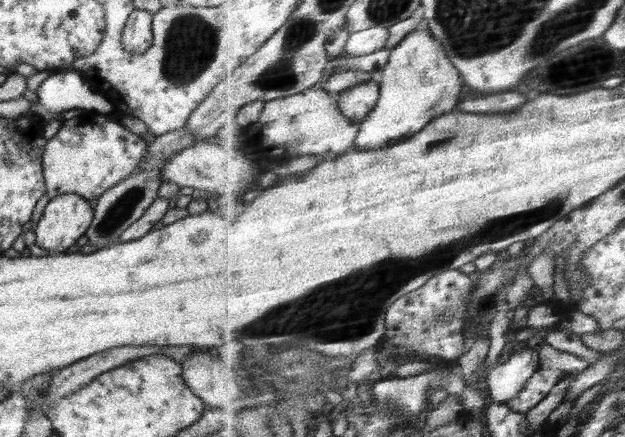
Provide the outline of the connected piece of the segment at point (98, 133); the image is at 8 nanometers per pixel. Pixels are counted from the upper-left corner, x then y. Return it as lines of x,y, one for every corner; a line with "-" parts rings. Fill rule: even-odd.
84,110
72,119
62,120
62,123
57,134
45,142
43,150
43,175
50,201
63,193
75,193
87,201
98,199
109,187
139,170
151,142
131,133
117,120
93,110

